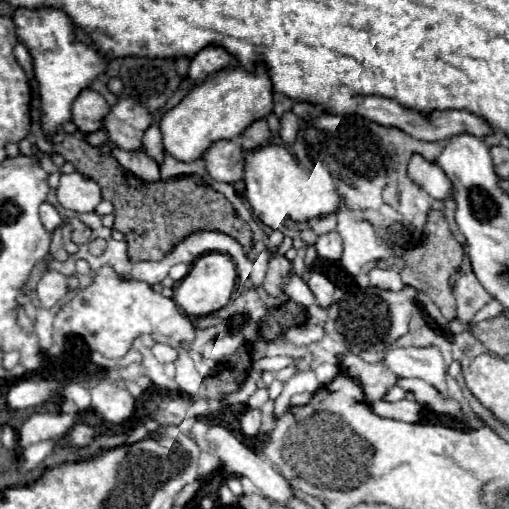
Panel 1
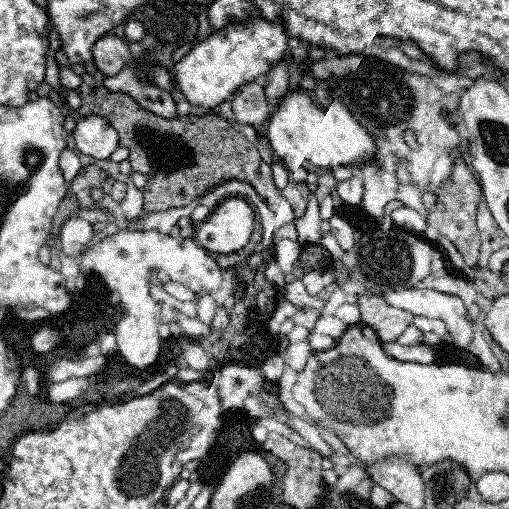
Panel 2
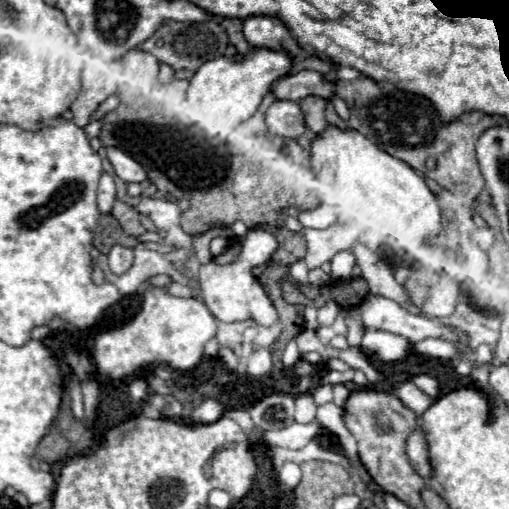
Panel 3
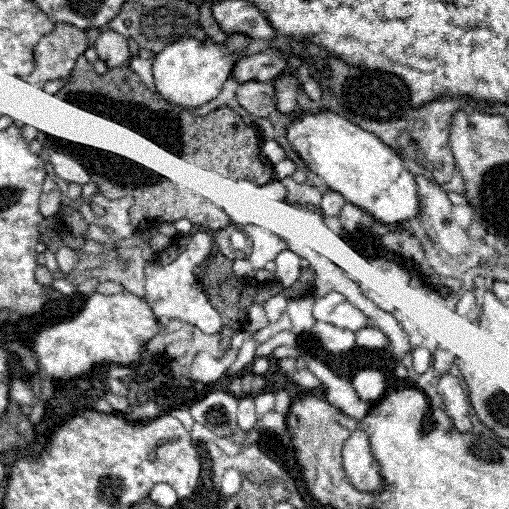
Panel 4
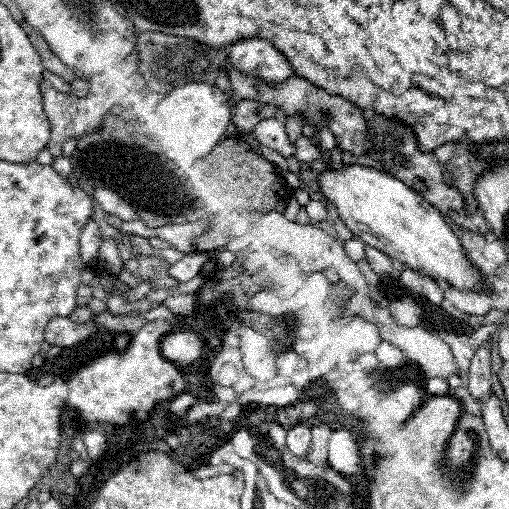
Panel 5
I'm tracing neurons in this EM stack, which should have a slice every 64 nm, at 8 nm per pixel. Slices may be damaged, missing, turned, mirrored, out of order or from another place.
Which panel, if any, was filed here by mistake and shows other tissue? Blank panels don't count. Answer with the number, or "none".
none

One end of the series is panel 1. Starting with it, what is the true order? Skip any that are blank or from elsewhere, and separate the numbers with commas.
1, 2, 3, 4, 5

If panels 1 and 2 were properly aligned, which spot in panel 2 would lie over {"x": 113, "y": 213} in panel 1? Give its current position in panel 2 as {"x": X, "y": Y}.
{"x": 133, "y": 154}

